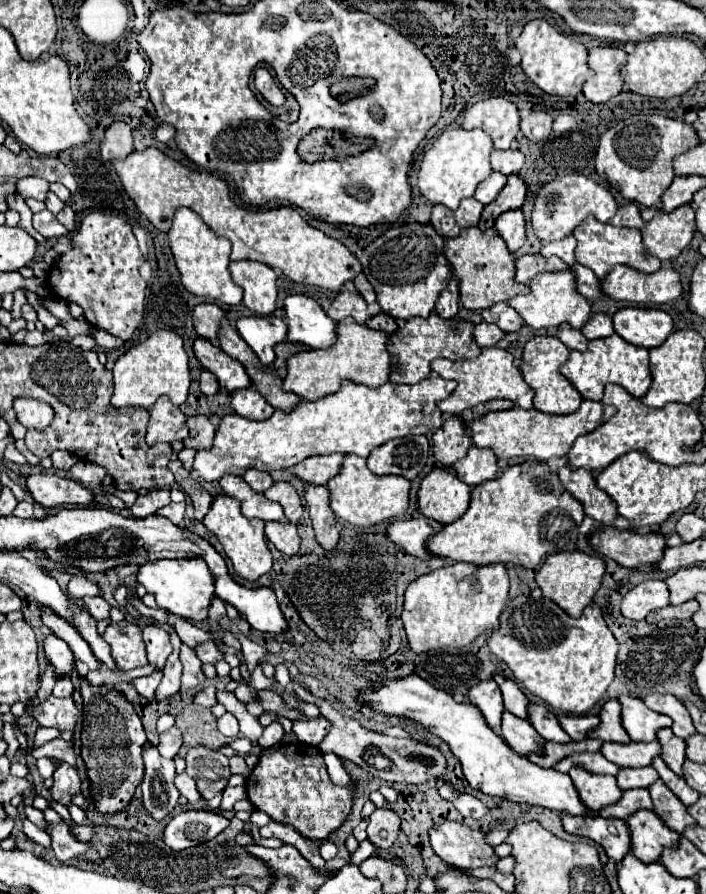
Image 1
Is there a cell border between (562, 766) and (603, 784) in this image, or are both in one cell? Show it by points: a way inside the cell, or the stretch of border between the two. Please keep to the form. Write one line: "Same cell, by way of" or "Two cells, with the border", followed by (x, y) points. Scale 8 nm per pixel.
Two cells, with the border (569, 774), (569, 771), (573, 767), (581, 767), (581, 769), (584, 769), (585, 771), (590, 771), (591, 773), (596, 773), (599, 775), (616, 776)

